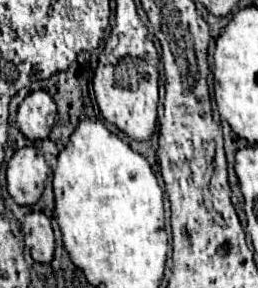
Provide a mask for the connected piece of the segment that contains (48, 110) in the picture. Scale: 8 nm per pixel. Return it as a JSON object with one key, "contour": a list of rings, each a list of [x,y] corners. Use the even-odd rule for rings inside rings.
{"contour":[[[39,90],[29,94],[19,106],[17,128],[23,132],[25,138],[41,140],[43,136],[47,136],[47,132],[51,132],[55,118],[57,118],[57,106],[53,98],[47,92]],[[49,116],[51,116],[51,126],[47,124]]]}

